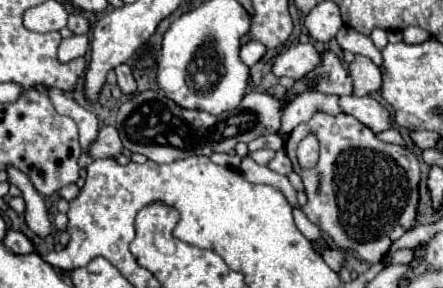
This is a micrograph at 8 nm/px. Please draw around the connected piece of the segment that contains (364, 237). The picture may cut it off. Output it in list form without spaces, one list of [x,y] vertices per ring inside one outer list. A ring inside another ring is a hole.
[[[316,113],[308,123],[298,125],[286,139],[284,149],[292,161],[294,171],[302,177],[304,191],[308,195],[308,203],[302,209],[302,213],[324,231],[332,243],[338,249],[348,249],[358,261],[366,265],[374,265],[384,259],[388,249],[394,241],[398,241],[408,229],[414,227],[416,221],[416,207],[418,207],[418,183],[420,183],[420,165],[412,151],[384,143],[380,141],[366,125],[362,125],[358,119],[354,119],[348,113],[328,115],[328,113]],[[308,135],[316,135],[320,143],[320,161],[314,169],[302,169],[296,159],[296,147],[298,143]]]

